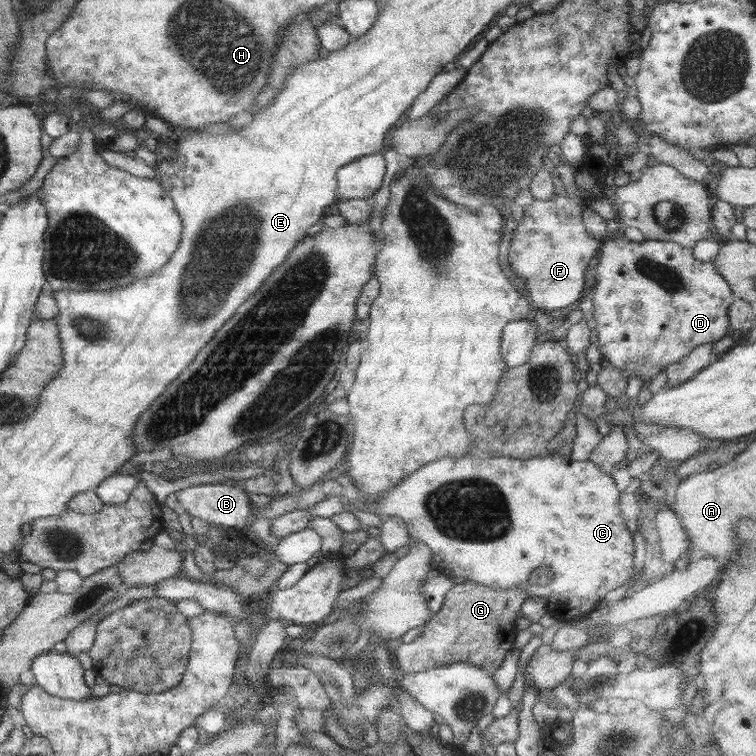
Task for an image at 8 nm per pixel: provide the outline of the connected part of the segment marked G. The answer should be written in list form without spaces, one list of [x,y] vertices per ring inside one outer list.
[[[468,580],[461,584],[455,583],[446,593],[442,607],[431,615],[426,627],[422,628],[421,635],[412,643],[402,644],[393,652],[395,667],[398,668],[398,672],[418,673],[458,662],[466,662],[466,664],[472,664],[493,674],[502,666],[506,656],[510,656],[510,652],[515,649],[517,634],[514,624],[520,616],[524,600],[530,595],[524,587],[491,588]]]

